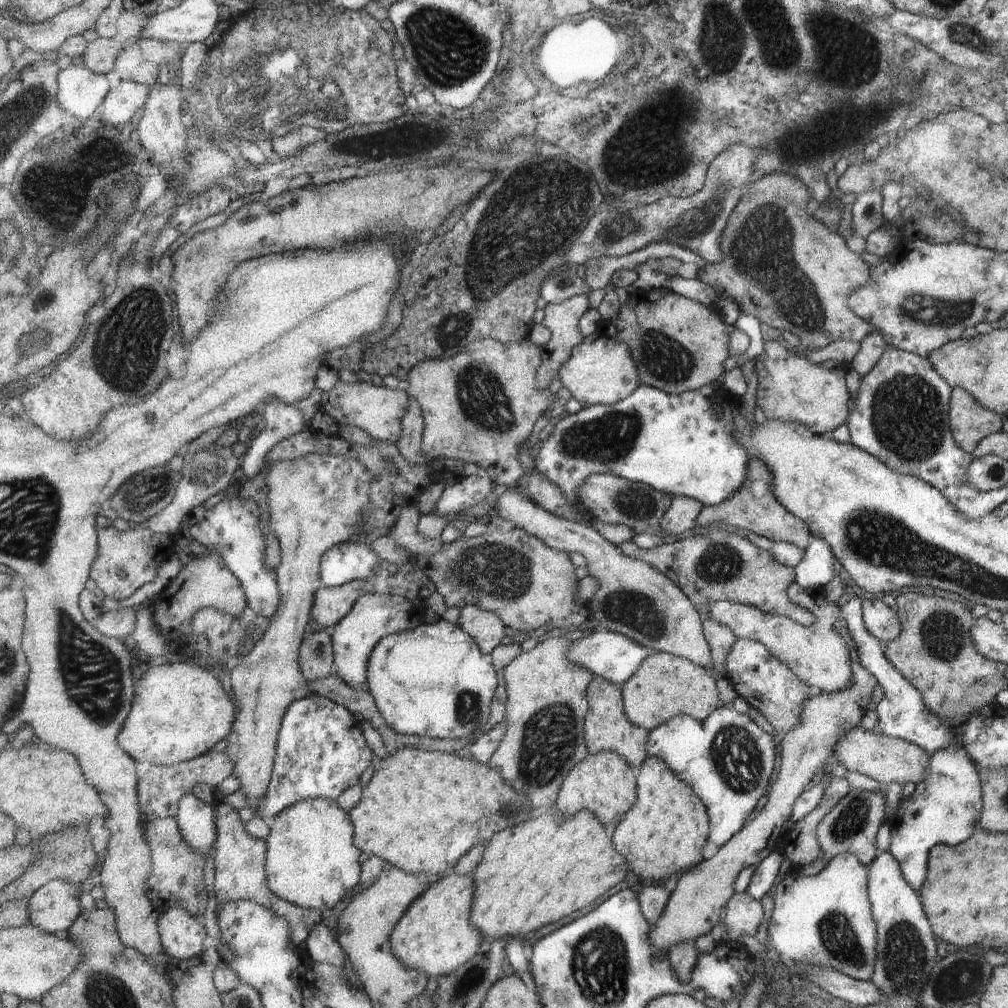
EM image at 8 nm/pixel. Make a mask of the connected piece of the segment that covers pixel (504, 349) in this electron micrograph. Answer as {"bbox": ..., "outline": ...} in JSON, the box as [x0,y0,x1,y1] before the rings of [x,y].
{"bbox":[405,338,556,486],"outline":[[[528,338],[512,343],[483,339],[474,342],[465,352],[450,360],[432,360],[418,364],[405,386],[410,396],[420,402],[425,413],[427,428],[422,444],[423,452],[432,462],[436,460],[442,463],[448,458],[477,463],[486,468],[496,483],[516,486],[530,468],[528,460],[521,453],[521,446],[532,436],[536,422],[549,414],[556,400],[555,394],[549,389],[539,390],[537,386],[543,358],[543,348],[533,344]]]}

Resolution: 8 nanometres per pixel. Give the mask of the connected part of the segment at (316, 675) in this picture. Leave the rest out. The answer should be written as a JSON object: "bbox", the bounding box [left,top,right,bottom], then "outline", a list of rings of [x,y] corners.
{"bbox":[301,630,339,684],"outline":[[[333,630],[316,632],[306,638],[301,651],[301,666],[310,684],[339,675]]]}

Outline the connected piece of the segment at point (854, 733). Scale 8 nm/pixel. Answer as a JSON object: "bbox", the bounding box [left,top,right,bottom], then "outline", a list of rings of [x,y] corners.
{"bbox":[834,726,930,787],"outline":[[[860,726],[850,730],[850,733],[847,733],[835,745],[834,755],[841,771],[845,771],[847,774],[857,771],[883,787],[891,783],[901,785],[922,783],[930,758],[930,755],[922,748],[906,740],[883,736],[877,730],[865,731]]]}

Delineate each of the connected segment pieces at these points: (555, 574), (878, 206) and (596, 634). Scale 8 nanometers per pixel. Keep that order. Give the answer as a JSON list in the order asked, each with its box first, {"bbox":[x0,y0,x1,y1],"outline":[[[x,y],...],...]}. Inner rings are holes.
[{"bbox":[408,527,594,633],"outline":[[[512,527],[511,531],[491,529],[490,532],[476,538],[462,536],[459,540],[445,544],[444,549],[429,556],[409,554],[408,562],[414,563],[437,585],[439,592],[445,597],[449,608],[464,611],[466,604],[475,605],[483,610],[498,614],[502,621],[510,627],[523,633],[541,631],[547,625],[567,630],[573,625],[582,626],[586,620],[594,618],[588,616],[588,606],[579,604],[575,595],[579,590],[576,566],[565,551],[555,550],[548,543],[525,529]]]},{"bbox":[853,191,884,239],"outline":[[[867,191],[858,195],[853,205],[853,230],[866,239],[872,232],[884,226],[883,197],[880,191]]]},{"bbox":[569,629,651,684],"outline":[[[598,629],[576,637],[576,642],[571,642],[571,652],[569,653],[569,659],[575,665],[585,667],[596,677],[603,677],[617,684],[628,683],[636,674],[640,673],[641,667],[651,657],[649,647],[643,646],[624,634],[606,629]]]}]

